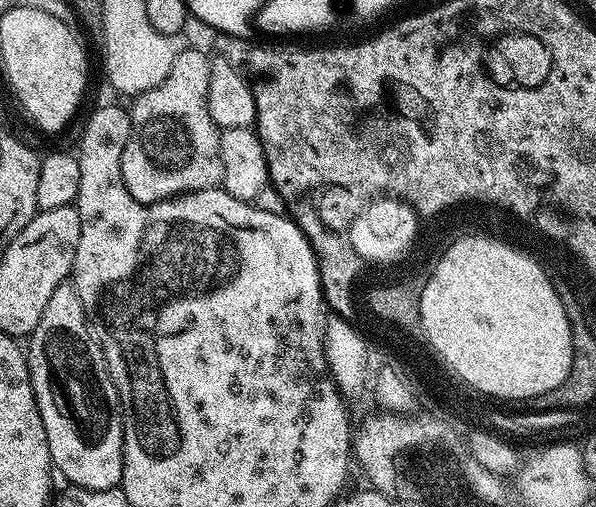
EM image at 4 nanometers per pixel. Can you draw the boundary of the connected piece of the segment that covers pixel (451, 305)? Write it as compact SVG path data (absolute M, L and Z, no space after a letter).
M464 235L442 254L429 277L424 300L427 335L432 337L433 343L448 358L448 361L452 362L465 378L468 378L470 386L475 387L478 394L499 393L510 397L512 401L525 401L528 397L538 397L547 391L555 391L555 387L559 387L559 383L563 383L563 379L567 379L567 375L571 371L573 332L569 326L567 311L563 311L563 303L559 297L554 297L553 291L550 289L550 282L551 279L545 273L544 264L536 256L514 247L508 240L498 239L493 235Z

